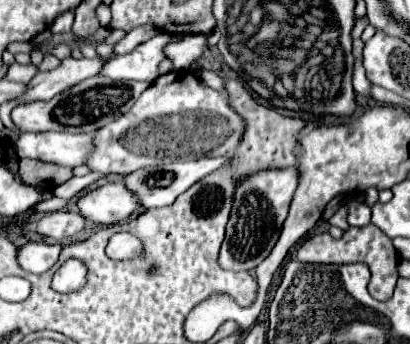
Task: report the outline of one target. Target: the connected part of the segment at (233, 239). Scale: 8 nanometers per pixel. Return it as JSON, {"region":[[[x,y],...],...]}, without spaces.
{"region":[[[294,166],[284,170],[262,170],[242,180],[234,196],[232,216],[228,220],[226,238],[222,242],[220,256],[218,256],[218,264],[224,270],[250,272],[270,254],[272,246],[278,240],[282,224],[288,216],[288,206],[296,186],[298,186],[298,170]]]}

